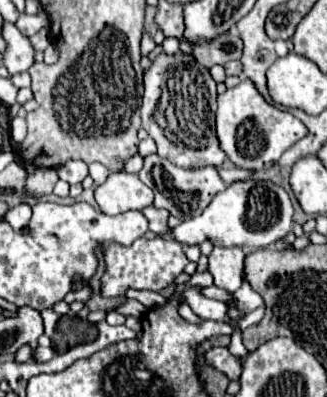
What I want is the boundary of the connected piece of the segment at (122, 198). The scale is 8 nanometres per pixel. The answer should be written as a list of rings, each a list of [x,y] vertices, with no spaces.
[[[127,171],[109,173],[107,181],[95,187],[95,201],[105,215],[119,215],[129,209],[143,209],[153,203],[153,191]]]

